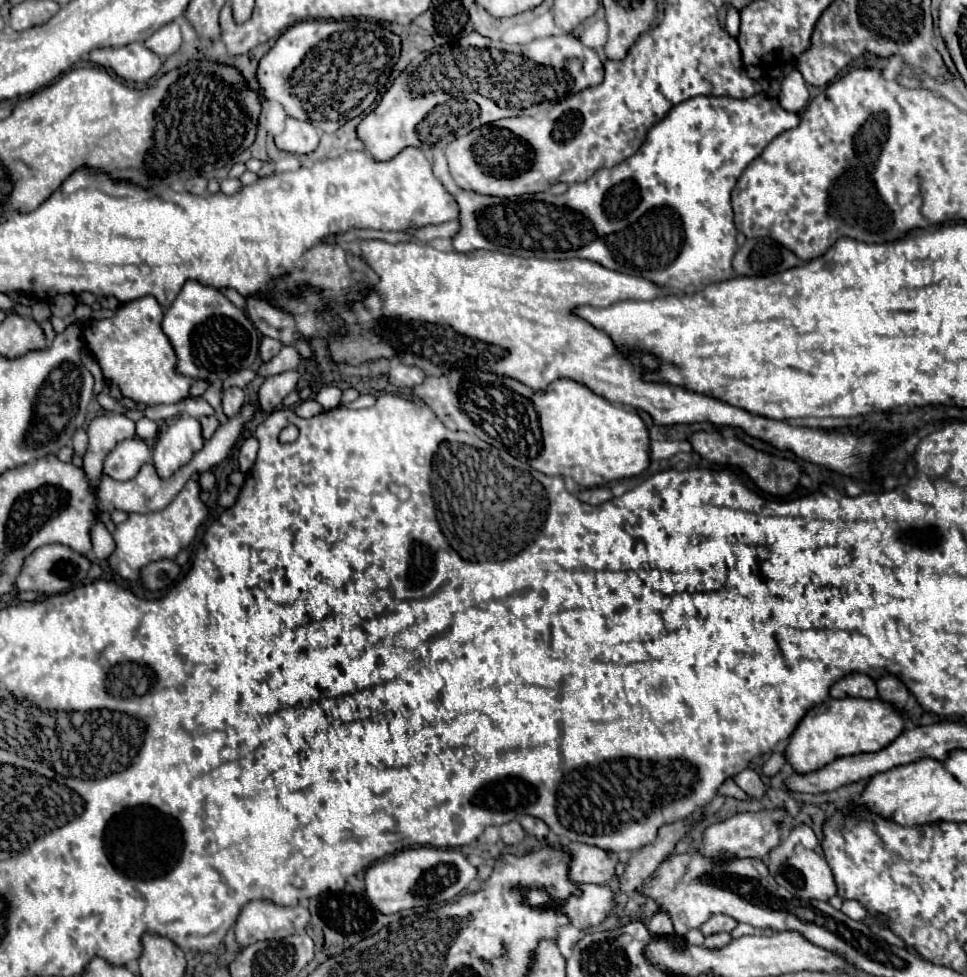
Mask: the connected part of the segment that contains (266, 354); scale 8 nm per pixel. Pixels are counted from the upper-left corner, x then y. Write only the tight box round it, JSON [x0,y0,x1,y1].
[260,337,282,363]

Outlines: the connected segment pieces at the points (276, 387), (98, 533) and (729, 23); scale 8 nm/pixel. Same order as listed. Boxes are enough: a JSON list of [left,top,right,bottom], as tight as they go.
[[258,371,300,411],[90,521,116,561],[726,9,740,37]]

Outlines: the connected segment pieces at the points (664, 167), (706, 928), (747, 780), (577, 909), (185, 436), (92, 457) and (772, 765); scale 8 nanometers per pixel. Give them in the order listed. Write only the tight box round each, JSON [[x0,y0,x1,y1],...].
[[452,93,800,291],[700,915,738,935],[734,769,764,797],[556,883,616,929],[154,417,204,479],[84,415,136,491],[764,753,786,777]]

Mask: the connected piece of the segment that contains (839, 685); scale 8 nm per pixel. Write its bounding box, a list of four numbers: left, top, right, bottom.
[830,673,876,699]

